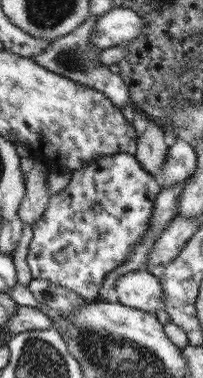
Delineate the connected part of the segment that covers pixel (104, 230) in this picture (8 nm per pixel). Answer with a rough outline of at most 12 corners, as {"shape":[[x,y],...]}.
{"shape":[[131,154],[81,163],[31,226],[33,279],[95,300],[160,187]]}

